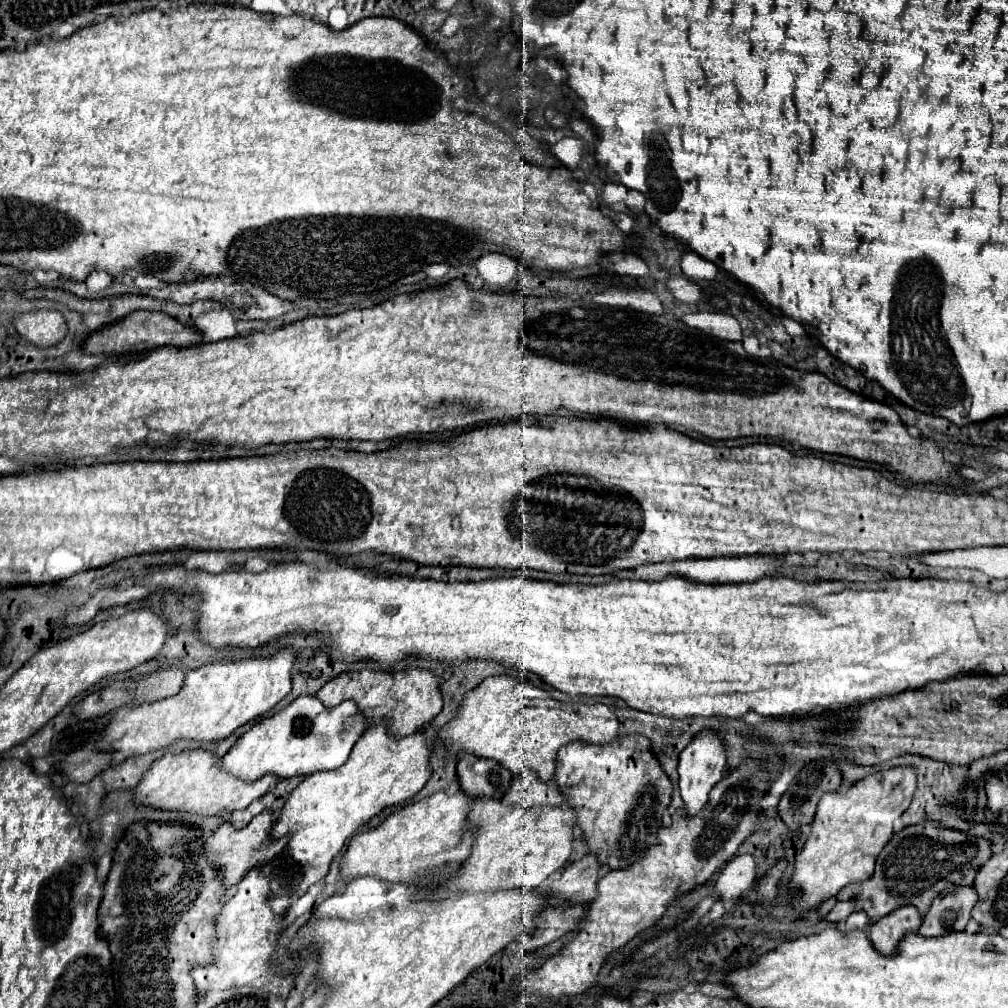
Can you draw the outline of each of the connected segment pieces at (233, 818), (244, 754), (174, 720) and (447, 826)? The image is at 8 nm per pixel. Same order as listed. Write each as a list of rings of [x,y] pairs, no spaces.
[[[236,810],[236,812],[230,812],[230,814],[226,814],[224,816],[224,820],[228,820],[228,822],[232,822],[234,826],[246,826],[250,820],[252,820],[252,814],[248,812],[248,810]]]
[[[298,696],[274,716],[262,718],[244,732],[222,758],[222,764],[242,780],[256,780],[264,774],[290,778],[298,774],[308,776],[318,770],[334,770],[348,760],[352,746],[364,734],[368,724],[368,718],[360,714],[358,704],[352,700],[326,708],[316,696]]]
[[[282,648],[274,652],[272,656],[256,656],[256,658],[240,658],[240,660],[216,660],[208,662],[200,668],[188,670],[182,690],[172,696],[164,698],[160,702],[142,702],[142,704],[128,704],[124,708],[118,708],[104,732],[102,742],[98,744],[100,750],[114,750],[118,756],[112,764],[118,760],[126,760],[130,756],[148,754],[156,748],[168,746],[178,738],[192,738],[198,742],[210,742],[230,736],[238,726],[246,724],[248,720],[254,720],[268,710],[272,710],[284,696],[288,696],[292,688],[292,666],[296,662],[296,650],[294,648]]]
[[[460,788],[454,794],[440,790],[428,798],[402,806],[386,816],[378,826],[360,832],[350,840],[350,848],[346,850],[340,866],[342,874],[348,878],[380,876],[390,882],[412,882],[416,874],[430,868],[444,866],[446,862],[468,860],[476,840],[476,828],[468,824],[472,802],[474,798]]]

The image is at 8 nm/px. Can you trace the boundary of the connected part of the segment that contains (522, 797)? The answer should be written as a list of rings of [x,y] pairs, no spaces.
[[[536,772],[514,776],[506,800],[516,802],[516,798],[526,806],[560,806],[564,802],[560,788],[556,788],[552,782],[542,782]]]

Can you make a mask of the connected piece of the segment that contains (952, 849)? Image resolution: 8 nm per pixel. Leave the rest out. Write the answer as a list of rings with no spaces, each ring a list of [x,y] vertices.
[[[924,820],[922,824],[902,828],[880,852],[876,860],[876,872],[872,878],[860,884],[848,884],[838,892],[838,900],[858,898],[856,910],[868,912],[876,922],[892,910],[914,904],[924,916],[932,900],[944,892],[944,884],[972,884],[980,866],[992,856],[990,840],[982,836],[970,836],[958,828],[940,826],[936,820]]]

